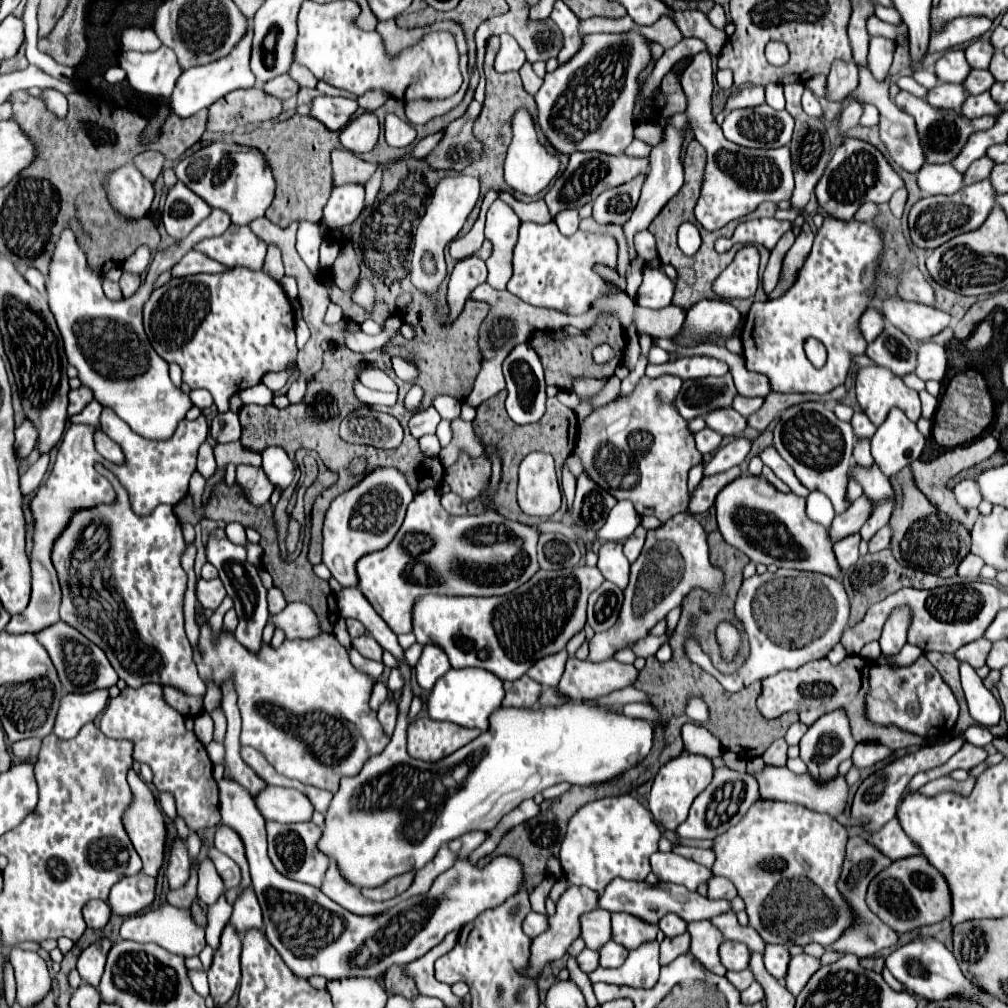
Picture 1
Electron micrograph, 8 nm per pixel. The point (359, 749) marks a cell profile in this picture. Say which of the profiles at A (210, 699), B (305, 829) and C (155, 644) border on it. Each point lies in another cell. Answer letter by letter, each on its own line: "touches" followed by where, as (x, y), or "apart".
A: touches (214, 684)
B: apart
C: touches (196, 667)

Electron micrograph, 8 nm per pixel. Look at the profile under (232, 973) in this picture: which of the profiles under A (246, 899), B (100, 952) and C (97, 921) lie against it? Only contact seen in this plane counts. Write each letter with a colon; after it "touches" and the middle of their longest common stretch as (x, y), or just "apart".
A: touches (235, 929)
B: apart
C: apart

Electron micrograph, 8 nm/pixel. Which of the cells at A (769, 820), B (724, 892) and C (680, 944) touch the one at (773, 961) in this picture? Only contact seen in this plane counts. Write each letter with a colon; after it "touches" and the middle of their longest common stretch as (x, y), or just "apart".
A: touches (780, 944)
B: apart
C: apart

